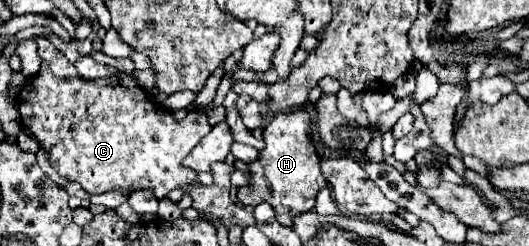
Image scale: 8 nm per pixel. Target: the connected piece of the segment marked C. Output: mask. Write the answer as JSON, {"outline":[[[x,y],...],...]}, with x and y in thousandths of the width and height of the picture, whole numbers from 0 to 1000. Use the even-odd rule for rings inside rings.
{"outline":[[[76,154],[68,179],[79,236],[79,276],[57,333],[49,333],[45,374],[38,374],[34,447],[45,520],[53,520],[76,593],[91,618],[95,659],[113,699],[113,715],[155,748],[166,789],[193,789],[216,764],[284,764],[299,805],[318,797],[318,780],[333,756],[359,756],[371,732],[371,699],[344,675],[344,650],[401,520],[382,455],[359,447],[352,480],[333,488],[310,431],[291,423],[253,317],[246,325],[238,309],[212,309],[159,325],[140,260],[87,154]]]}

